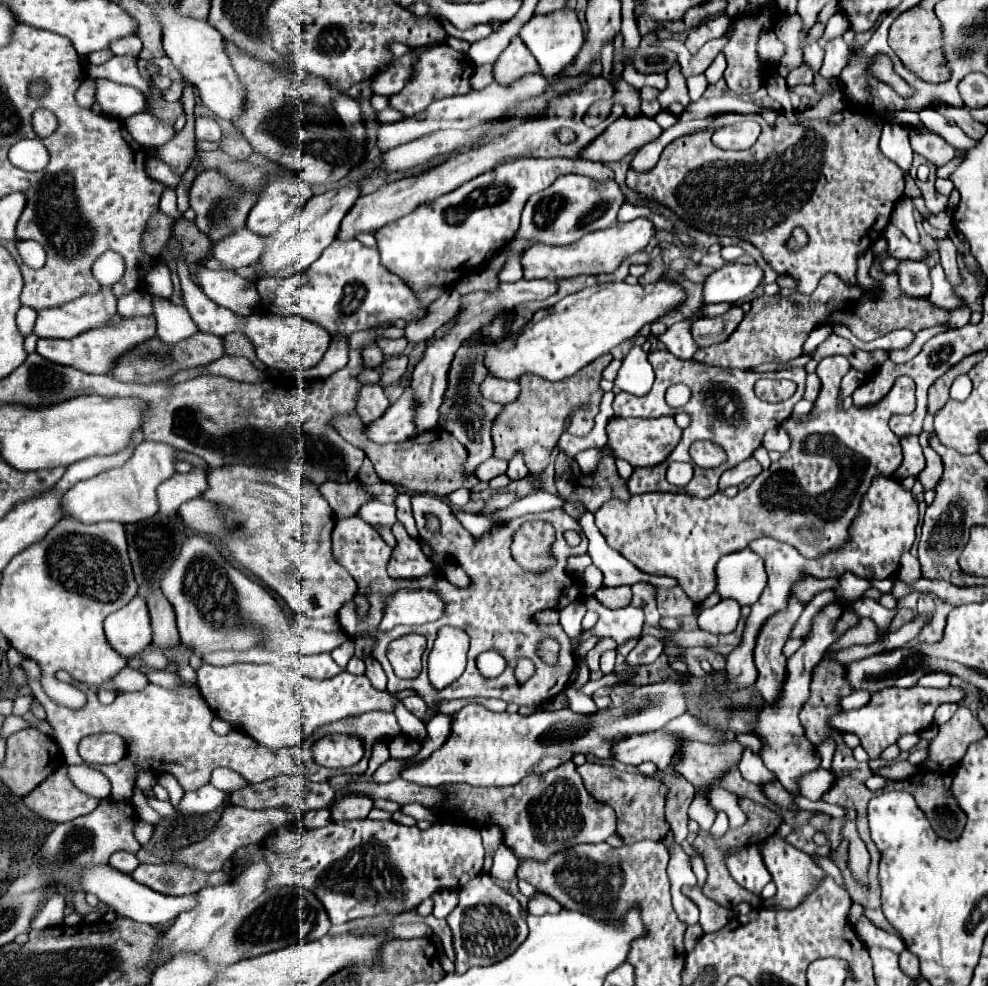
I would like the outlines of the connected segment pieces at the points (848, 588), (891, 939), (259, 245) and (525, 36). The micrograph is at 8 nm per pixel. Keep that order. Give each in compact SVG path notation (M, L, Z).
M844 572L842 576L838 576L838 584L834 588L836 596L840 600L848 600L848 602L856 602L858 598L864 596L864 592L870 588L866 578L858 578L856 574Z
M862 916L862 918L858 920L858 924L856 924L856 934L858 934L858 938L860 938L868 948L872 948L872 946L888 948L888 950L892 950L892 952L896 952L896 954L900 954L900 952L906 948L904 942L902 942L902 936L900 936L898 942L896 942L896 936L898 936L898 934L890 934L890 932L882 930L882 928L874 926L866 916Z
M240 228L234 234L222 238L214 246L214 258L218 258L230 270L236 270L240 266L258 262L264 248L266 248L264 236L258 236L258 234L250 232L248 228Z
M556 10L550 14L540 14L540 16L532 16L522 30L518 32L518 36L522 38L522 42L526 44L526 48L532 52L532 56L536 58L536 62L540 64L540 72L548 82L556 82L558 76L576 60L582 44L584 44L584 36L582 36L582 26L578 22L578 16L574 10Z

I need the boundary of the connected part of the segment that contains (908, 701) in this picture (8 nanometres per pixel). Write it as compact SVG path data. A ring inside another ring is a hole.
M912 686L912 688L890 688L890 690L880 690L878 694L872 694L872 700L868 706L852 712L842 712L832 718L830 726L838 728L842 732L852 732L860 738L862 748L868 752L870 758L878 758L884 748L890 744L896 744L896 740L902 734L918 734L932 726L934 722L934 712L940 704L944 702L960 702L966 698L966 692L960 686L948 686L948 688L922 688L922 686Z

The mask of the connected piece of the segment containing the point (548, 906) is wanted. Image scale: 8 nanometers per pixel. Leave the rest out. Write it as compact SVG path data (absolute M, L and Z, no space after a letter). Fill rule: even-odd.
M536 892L534 896L530 896L530 900L528 900L528 914L536 914L536 916L556 914L560 908L562 906L554 898L550 898L546 894L540 894L540 892Z

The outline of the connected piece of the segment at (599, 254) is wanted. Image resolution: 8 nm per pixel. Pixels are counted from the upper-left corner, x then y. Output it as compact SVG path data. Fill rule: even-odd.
M636 218L626 224L614 224L606 230L596 230L580 240L566 244L566 246L546 246L536 244L522 256L524 278L546 278L546 280L560 280L560 278L574 278L580 274L608 274L614 272L622 260L626 260L634 252L642 252L650 240L656 236L656 228L650 218Z

